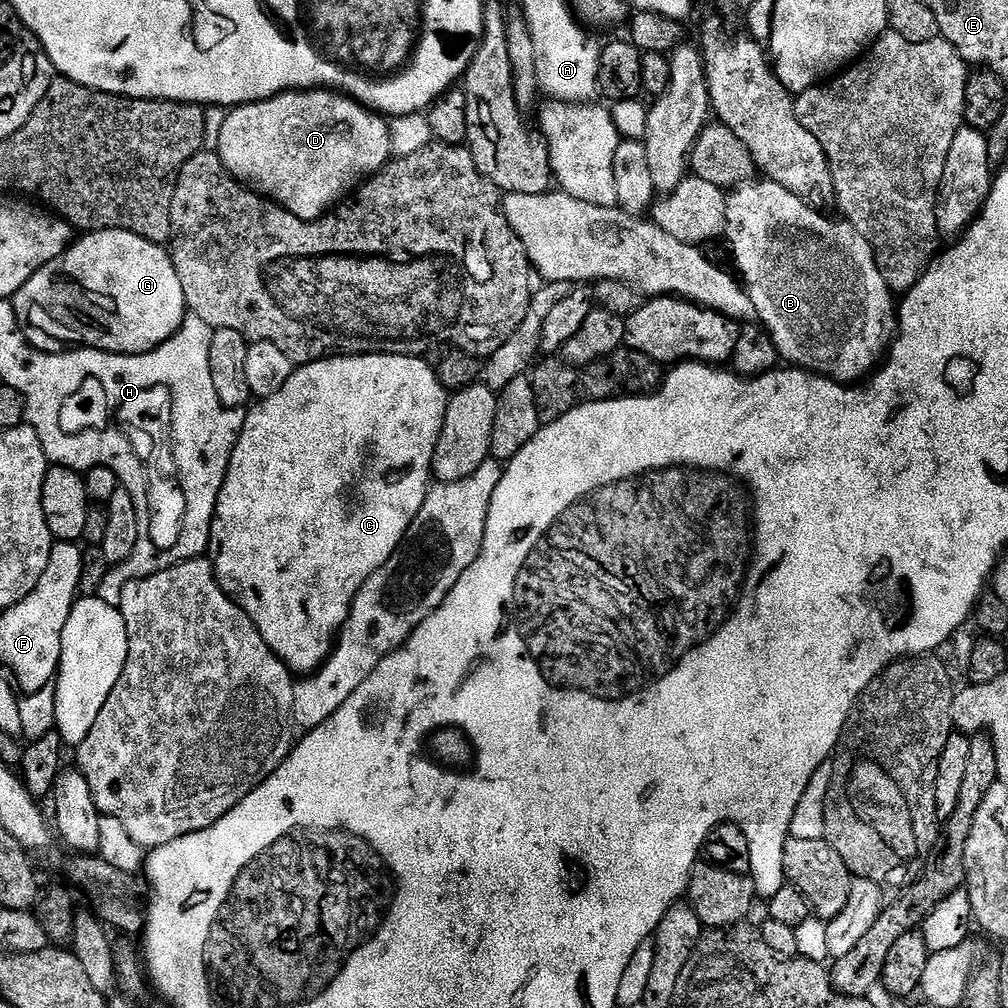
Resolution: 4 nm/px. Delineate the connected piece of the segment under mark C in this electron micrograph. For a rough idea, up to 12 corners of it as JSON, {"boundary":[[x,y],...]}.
{"boundary":[[412,355],[247,409],[207,555],[289,673],[328,659],[428,493]]}

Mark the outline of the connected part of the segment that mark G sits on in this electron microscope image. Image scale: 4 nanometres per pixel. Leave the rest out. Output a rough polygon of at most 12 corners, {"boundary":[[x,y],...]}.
{"boundary":[[81,235],[17,290],[40,352],[154,351],[188,312],[169,249]]}

